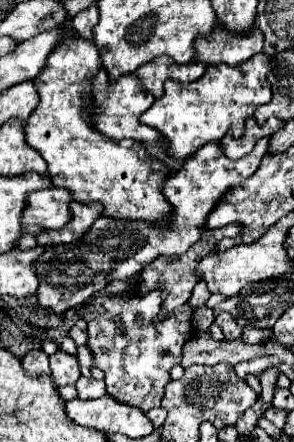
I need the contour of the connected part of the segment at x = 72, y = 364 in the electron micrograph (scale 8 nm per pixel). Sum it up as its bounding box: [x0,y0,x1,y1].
[50,351,80,385]

